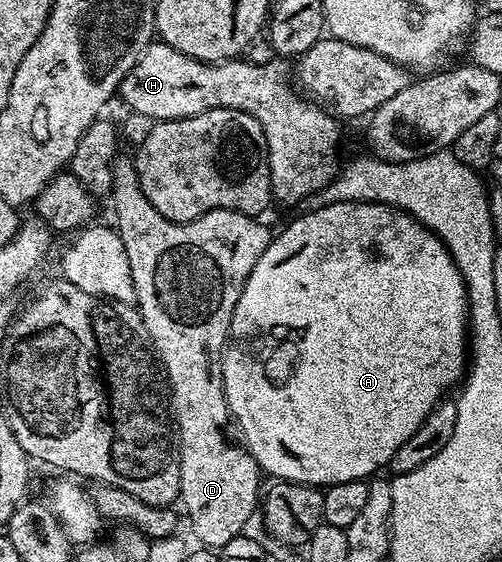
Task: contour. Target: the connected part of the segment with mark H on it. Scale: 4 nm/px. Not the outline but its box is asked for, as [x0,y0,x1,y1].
[119,43,342,206]

